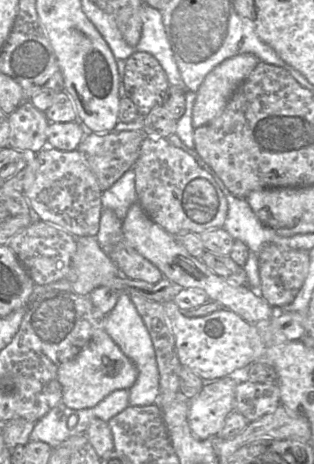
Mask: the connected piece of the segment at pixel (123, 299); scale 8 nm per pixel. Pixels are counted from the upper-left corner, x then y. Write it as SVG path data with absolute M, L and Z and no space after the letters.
M120 291L115 307L106 315L104 330L138 370L137 379L128 390L129 405L158 405L159 374L154 347L150 334L126 291Z

